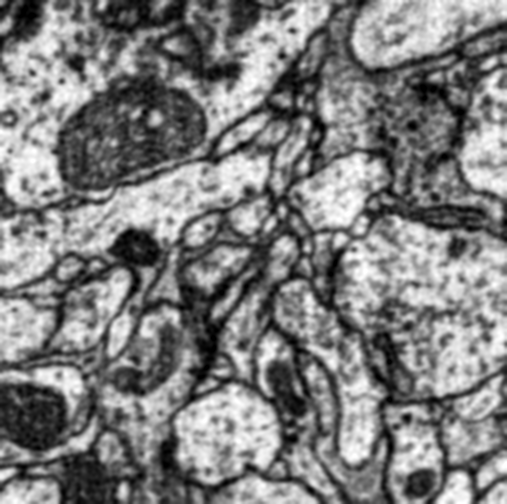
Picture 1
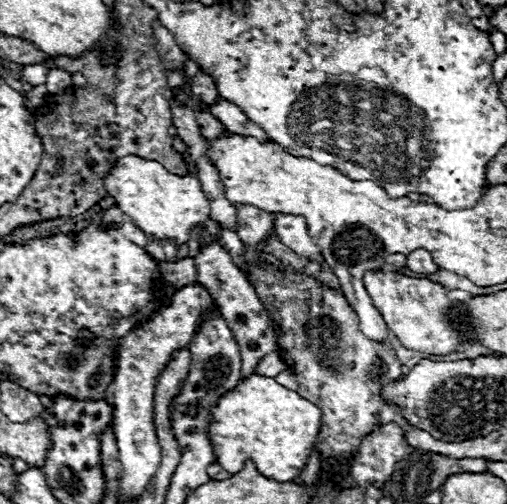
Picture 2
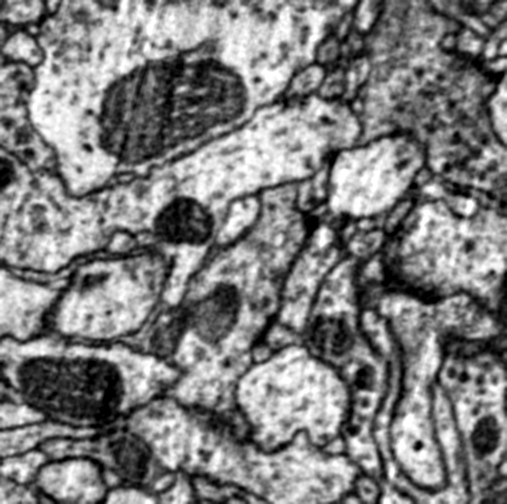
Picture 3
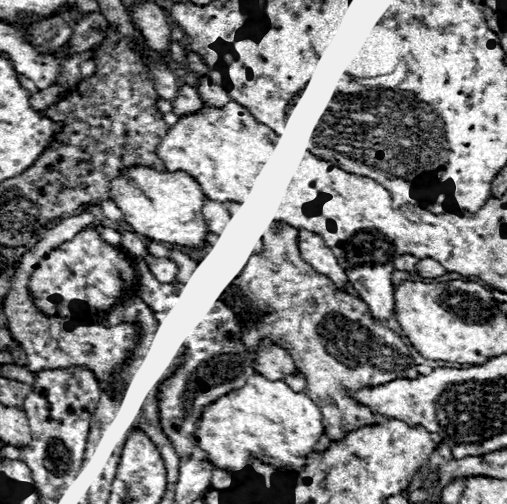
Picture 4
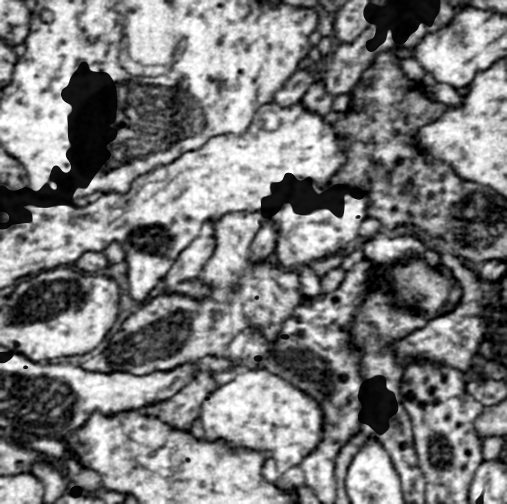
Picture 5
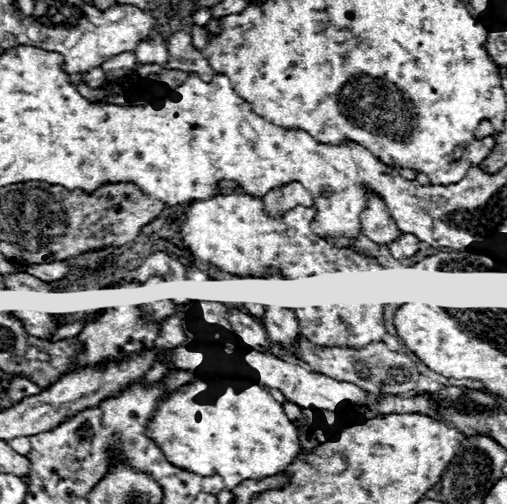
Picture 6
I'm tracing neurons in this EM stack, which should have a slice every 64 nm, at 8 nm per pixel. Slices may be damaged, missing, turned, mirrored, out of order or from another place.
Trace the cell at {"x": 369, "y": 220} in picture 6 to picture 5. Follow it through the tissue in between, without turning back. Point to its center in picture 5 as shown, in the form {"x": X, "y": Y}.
{"x": 116, "y": 255}

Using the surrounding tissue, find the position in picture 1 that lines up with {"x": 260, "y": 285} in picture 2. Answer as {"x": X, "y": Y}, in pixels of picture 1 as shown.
{"x": 232, "y": 286}

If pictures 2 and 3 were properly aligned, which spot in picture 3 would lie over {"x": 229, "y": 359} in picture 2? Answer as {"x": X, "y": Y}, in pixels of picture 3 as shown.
{"x": 316, "y": 332}

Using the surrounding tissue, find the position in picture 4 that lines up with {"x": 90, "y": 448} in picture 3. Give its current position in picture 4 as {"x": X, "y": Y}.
{"x": 464, "y": 467}

